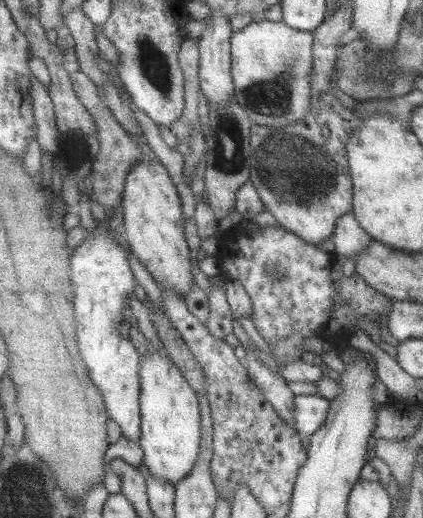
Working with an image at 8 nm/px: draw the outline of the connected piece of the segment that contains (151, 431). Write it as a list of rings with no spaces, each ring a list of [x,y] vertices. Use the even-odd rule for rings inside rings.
[[[152,347],[151,353],[143,355],[140,377],[143,393],[142,435],[139,442],[144,449],[143,463],[152,475],[177,486],[192,473],[201,456],[203,423],[198,392],[186,380],[169,354],[166,358]]]

